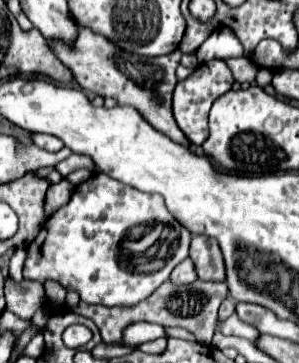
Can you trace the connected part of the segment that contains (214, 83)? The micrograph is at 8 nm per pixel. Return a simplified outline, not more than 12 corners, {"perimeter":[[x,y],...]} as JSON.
{"perimeter":[[223,60],[177,82],[173,116],[195,146],[209,136],[211,104],[233,86]]}

